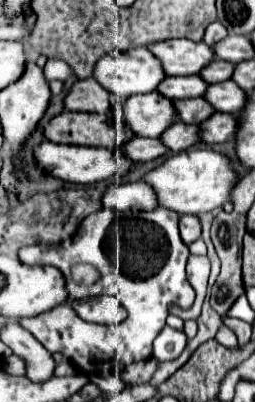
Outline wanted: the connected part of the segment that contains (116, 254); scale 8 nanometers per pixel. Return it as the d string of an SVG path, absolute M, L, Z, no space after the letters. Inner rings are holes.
M157 207L155 211L147 213L123 213L123 219L115 209L101 209L89 215L89 219L81 223L81 231L77 231L77 235L65 243L51 245L47 249L39 245L23 247L19 251L21 263L29 267L53 265L65 275L69 303L61 303L51 311L35 317L17 319L17 323L37 341L41 341L47 351L65 355L85 373L95 373L95 365L103 361L119 361L129 365L133 361L149 359L153 355L153 341L165 327L169 303L177 303L181 309L189 309L195 301L195 291L185 277L189 249L179 237L177 223L179 215L165 207ZM79 261L95 263L95 267L101 271L101 279L93 285L77 285L71 279L69 269ZM101 293L113 295L121 301L127 311L125 321L119 325L99 325L83 321L73 311L71 301Z

